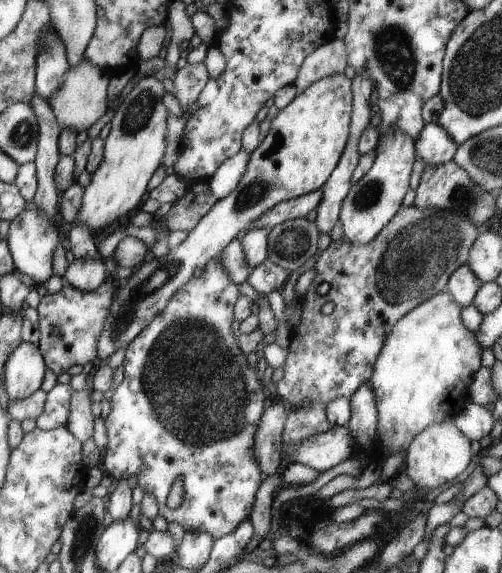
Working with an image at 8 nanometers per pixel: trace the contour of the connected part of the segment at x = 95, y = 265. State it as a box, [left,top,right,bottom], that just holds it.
[62,257,105,291]

